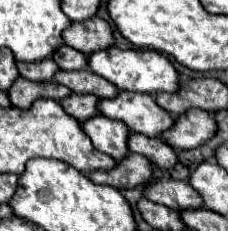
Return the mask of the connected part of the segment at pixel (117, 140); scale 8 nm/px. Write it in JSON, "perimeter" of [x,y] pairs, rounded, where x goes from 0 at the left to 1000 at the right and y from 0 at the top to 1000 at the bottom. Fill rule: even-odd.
{"perimeter":[[[461,498],[390,506],[390,524],[355,532],[364,576],[399,602],[408,636],[496,688],[539,688],[566,645],[557,645],[557,593],[575,567],[557,558],[548,532],[478,515]]]}

